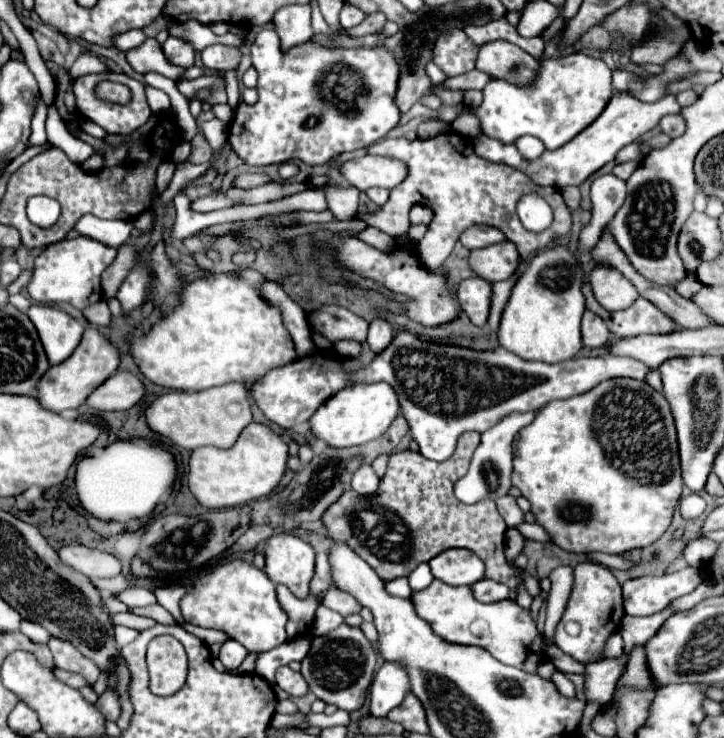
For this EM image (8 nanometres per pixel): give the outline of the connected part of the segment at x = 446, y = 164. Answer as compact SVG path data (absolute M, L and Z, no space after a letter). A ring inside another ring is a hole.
M439 134L435 138L427 140L407 140L407 138L385 138L373 146L367 148L367 154L377 156L393 156L409 166L409 174L403 180L403 184L395 186L391 190L389 200L379 208L379 212L357 212L357 218L363 220L367 226L375 226L383 230L389 236L405 234L409 228L409 210L413 204L423 204L433 210L433 220L429 224L429 230L419 242L419 256L429 268L439 268L449 252L453 250L455 242L459 240L461 232L475 224L487 224L501 228L505 236L517 246L521 260L535 254L537 250L543 250L547 244L553 244L559 236L567 234L571 228L571 212L565 206L559 190L555 188L539 188L535 186L523 172L505 166L495 164L483 158L477 158L473 152L455 152L451 146L451 140L447 134ZM537 192L541 194L547 204L553 208L555 220L549 228L543 232L529 232L521 226L521 220L515 214L515 206L523 194Z

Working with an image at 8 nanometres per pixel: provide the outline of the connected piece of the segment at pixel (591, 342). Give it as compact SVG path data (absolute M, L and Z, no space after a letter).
M589 310L583 314L581 332L583 332L583 344L587 348L601 348L607 344L609 336L611 336L607 324L597 314L593 314Z

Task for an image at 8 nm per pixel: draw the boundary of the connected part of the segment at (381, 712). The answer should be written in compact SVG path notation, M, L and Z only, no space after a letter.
M385 662L371 684L369 696L369 714L383 718L403 702L403 698L411 692L411 682L405 668L399 662Z

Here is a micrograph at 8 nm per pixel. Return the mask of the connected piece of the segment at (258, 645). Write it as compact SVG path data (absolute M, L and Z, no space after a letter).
M243 558L217 564L197 576L191 582L191 590L181 598L179 606L185 622L201 628L221 630L231 640L241 642L249 652L267 652L287 640L287 614L277 602L275 584L263 570L255 568Z

